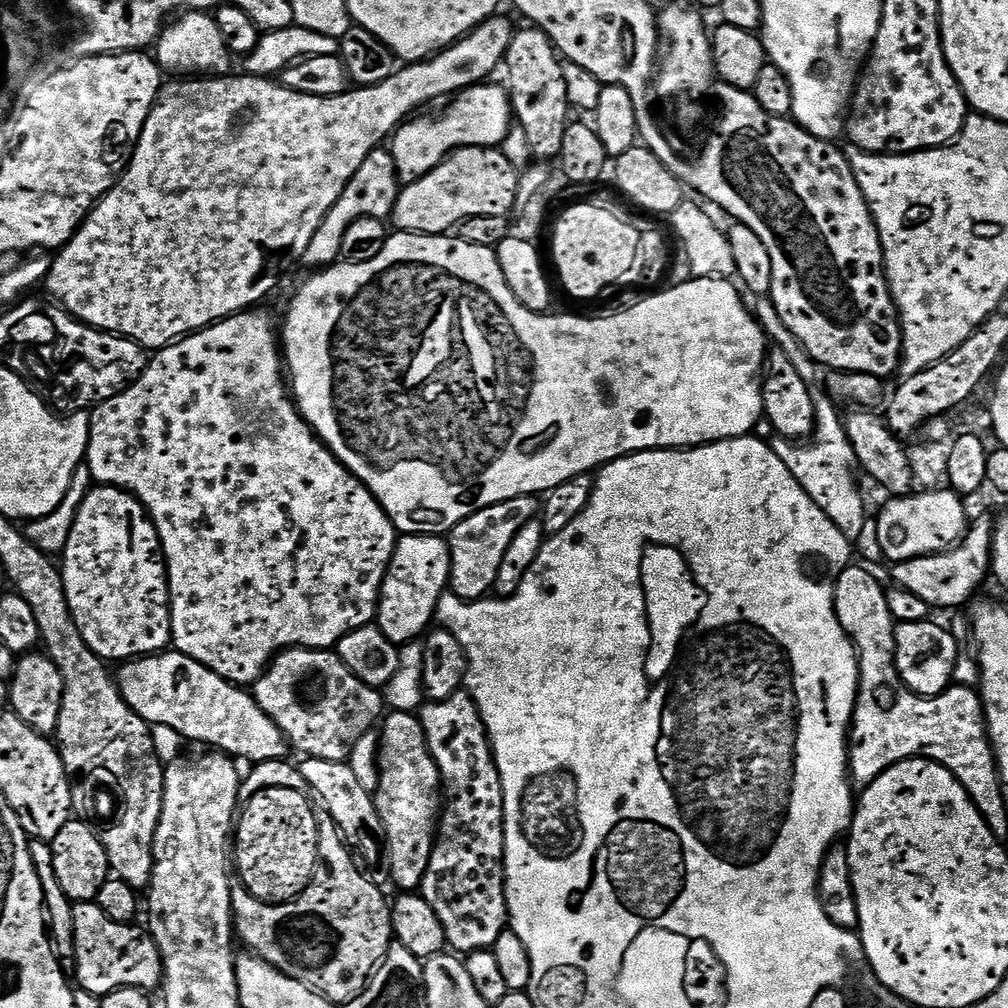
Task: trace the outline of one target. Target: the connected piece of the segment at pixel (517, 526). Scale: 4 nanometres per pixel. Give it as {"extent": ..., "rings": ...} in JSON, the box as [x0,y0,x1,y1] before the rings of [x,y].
{"extent":[446,496,542,600],"rings":[[[519,496],[510,498],[501,504],[486,506],[486,510],[478,510],[470,514],[458,526],[447,533],[446,539],[450,550],[450,590],[463,600],[485,599],[495,589],[498,578],[498,566],[502,566],[502,557],[510,542],[514,542],[514,534],[526,526],[526,522],[537,519],[542,504],[537,497]]]}

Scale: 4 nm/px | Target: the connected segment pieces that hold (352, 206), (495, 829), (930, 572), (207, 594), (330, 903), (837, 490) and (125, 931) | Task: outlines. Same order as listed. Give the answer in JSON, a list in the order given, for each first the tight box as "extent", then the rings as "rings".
[{"extent":[302,146,402,270],"rings":[[[384,146],[374,149],[366,162],[358,166],[354,178],[350,178],[346,190],[338,198],[338,202],[334,202],[314,238],[310,238],[310,246],[306,246],[302,254],[302,260],[309,264],[309,269],[323,270],[340,260],[342,238],[346,238],[346,230],[350,230],[350,226],[358,218],[369,216],[375,220],[387,221],[392,215],[397,198],[400,197],[401,187],[402,181],[396,172],[391,151]]]},{"extent":[418,690,509,954],"rings":[[[461,690],[445,700],[434,700],[425,703],[425,708],[418,712],[422,722],[422,730],[426,734],[426,742],[430,754],[440,771],[440,782],[442,785],[443,804],[440,819],[438,821],[438,835],[436,845],[430,858],[430,866],[426,866],[426,874],[422,878],[418,892],[424,897],[426,902],[430,902],[434,914],[438,914],[438,922],[446,930],[448,939],[447,947],[456,954],[467,954],[469,952],[483,952],[490,950],[494,942],[498,942],[498,934],[502,934],[509,927],[508,919],[508,899],[504,893],[504,791],[502,790],[502,778],[496,765],[496,756],[492,753],[492,741],[488,734],[488,727],[484,724],[484,719],[480,713],[480,707],[475,704],[467,691]]]},{"extent":[891,519,994,609],"rings":[[[973,519],[959,544],[943,552],[936,552],[933,556],[919,556],[893,563],[891,583],[902,590],[910,590],[914,598],[922,598],[922,602],[926,602],[929,609],[962,609],[960,607],[964,603],[967,605],[973,599],[971,596],[983,586],[984,579],[989,579],[993,531],[994,524],[991,519],[989,521]]]},{"extent":[86,306,398,686],"rings":[[[253,306],[246,312],[236,312],[217,324],[181,336],[176,343],[167,344],[153,356],[156,357],[147,361],[143,374],[125,392],[119,392],[114,398],[91,409],[86,463],[97,485],[123,488],[138,497],[158,530],[160,550],[168,568],[168,599],[172,609],[172,644],[175,651],[194,658],[194,662],[202,662],[202,666],[214,670],[214,674],[232,684],[252,686],[272,657],[285,648],[332,650],[343,636],[350,634],[350,630],[373,623],[398,533],[372,491],[353,472],[346,470],[342,462],[338,462],[296,407],[286,383],[286,364],[278,343],[277,317],[275,320],[264,306]]]},{"extent":[233,808,394,1006],"rings":[[[316,808],[316,821],[320,827],[320,863],[306,890],[285,904],[263,904],[247,890],[233,891],[234,932],[239,943],[241,940],[251,955],[259,956],[282,974],[302,982],[302,986],[314,990],[320,996],[325,996],[333,1006],[346,1006],[358,994],[362,994],[376,967],[384,961],[384,955],[394,943],[392,910],[390,900],[380,893],[383,891],[377,885],[366,882],[362,874],[358,874],[358,866],[354,866],[350,850],[344,844],[344,837],[340,835],[327,808]]]},{"extent":[771,390,866,542],"rings":[[[816,390],[812,393],[816,424],[808,443],[813,443],[775,437],[771,445],[778,458],[782,459],[790,470],[790,474],[793,474],[794,478],[798,479],[798,484],[806,490],[806,494],[825,511],[826,516],[848,540],[856,542],[866,528],[866,506],[858,490],[854,472],[857,472],[858,468],[856,455],[845,432],[843,419],[836,412],[835,401],[827,393],[820,392]]]},{"extent":[72,902,164,998],"rings":[[[76,902],[72,904],[72,932],[76,936],[76,980],[79,987],[101,998],[109,996],[119,988],[159,989],[164,979],[164,963],[158,946],[143,927],[136,928],[135,923],[119,924],[106,914],[94,902]]]}]

